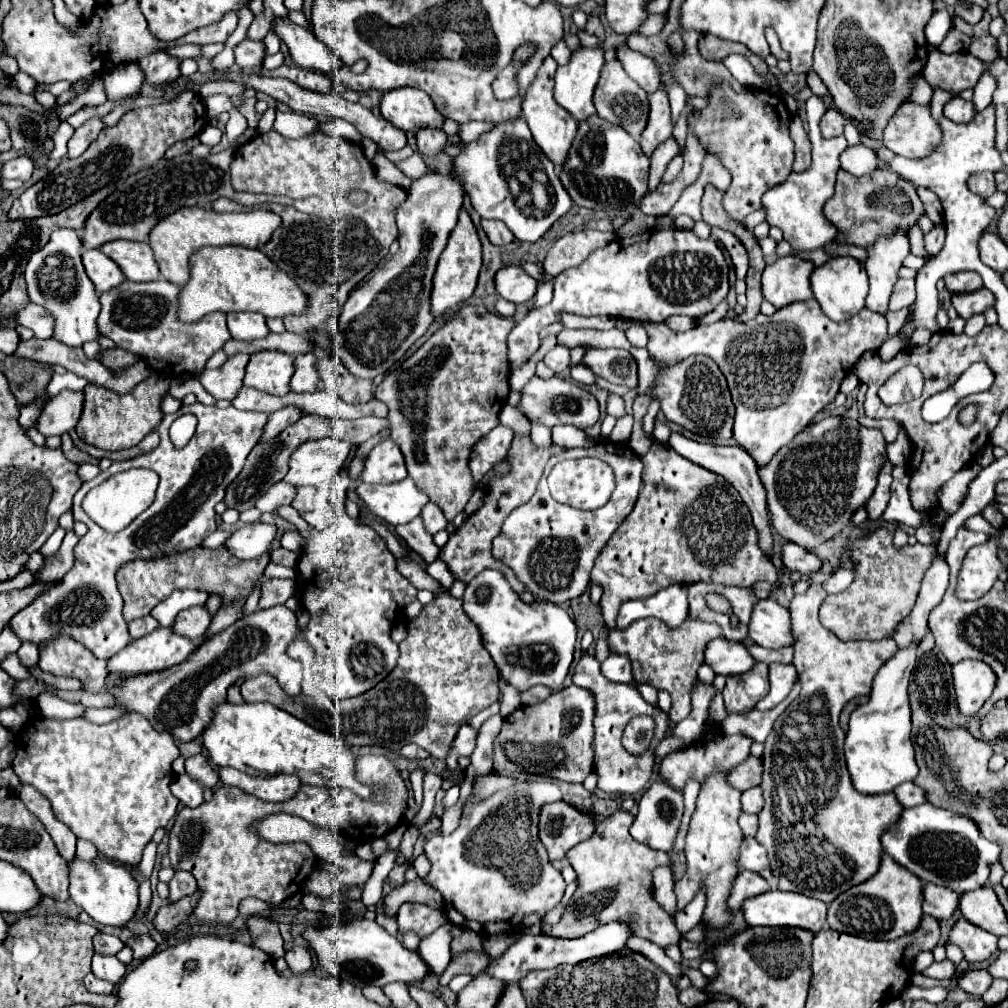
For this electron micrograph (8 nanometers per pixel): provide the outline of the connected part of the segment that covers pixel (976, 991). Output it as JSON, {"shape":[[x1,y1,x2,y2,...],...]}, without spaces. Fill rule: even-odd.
{"shape":[[969,970,957,978,957,984,961,990,965,990,967,994,973,994,973,996,979,996,979,998,991,986,991,982,993,982,993,978,987,970]]}

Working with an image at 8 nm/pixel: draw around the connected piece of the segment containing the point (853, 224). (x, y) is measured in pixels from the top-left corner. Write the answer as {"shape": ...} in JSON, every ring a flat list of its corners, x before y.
{"shape":[[877,168,861,178,839,170,835,194,823,206,825,218,837,228,835,242,855,246,871,246,875,244,875,238,891,238,899,230,909,230,923,216,923,212,923,202,919,200,915,186,889,168]]}

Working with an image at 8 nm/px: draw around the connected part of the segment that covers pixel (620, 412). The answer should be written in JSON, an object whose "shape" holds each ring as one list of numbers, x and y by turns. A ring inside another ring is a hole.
{"shape":[[611,394,609,402,607,402,607,414,615,416,615,418,621,418,621,416,625,416,625,414,627,414,627,412,625,412,625,404,623,404,623,398,621,398,621,396]]}

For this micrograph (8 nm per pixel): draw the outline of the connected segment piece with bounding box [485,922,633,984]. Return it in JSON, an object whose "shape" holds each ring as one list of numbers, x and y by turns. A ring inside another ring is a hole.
{"shape":[[611,922,605,926,599,926,597,930,575,938,575,940,567,940,567,938,553,938,553,936,545,936,545,934,521,934,519,940,515,940,501,958,495,958,489,962,489,966,485,968,485,974,491,974,493,978,505,980,509,984,517,984,523,976,527,976,527,972,533,970,543,970,543,968,555,968,559,964,579,964,583,960,593,960,599,956,607,956,613,952,619,952,621,948,625,948,627,938,631,938,633,932,629,930,627,924,621,922]]}

